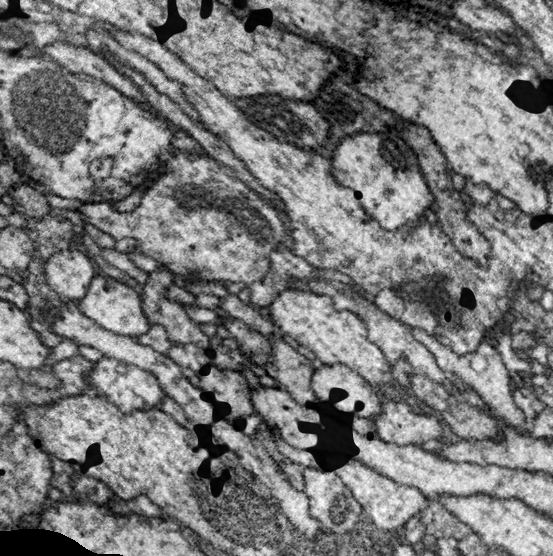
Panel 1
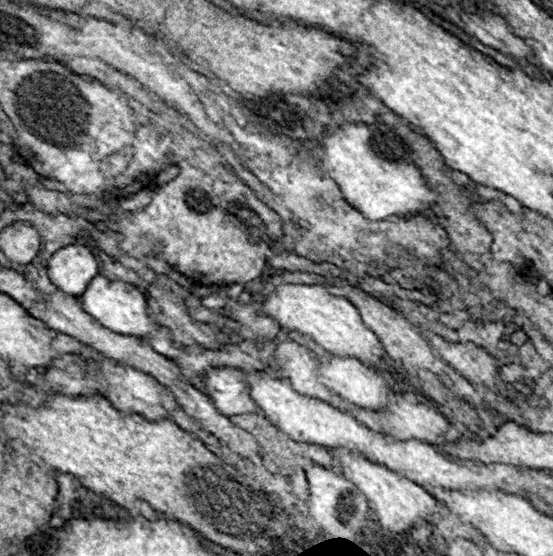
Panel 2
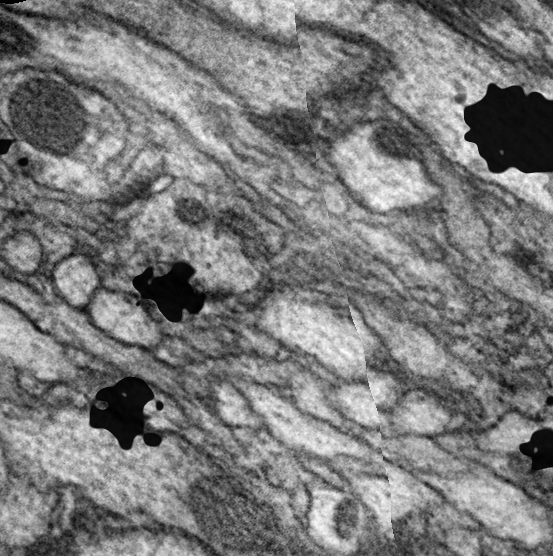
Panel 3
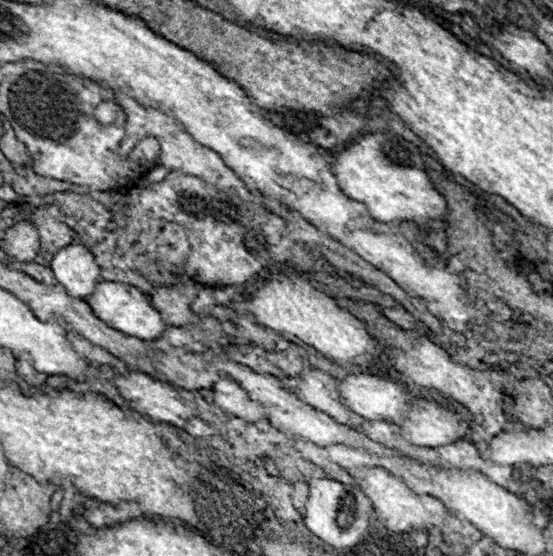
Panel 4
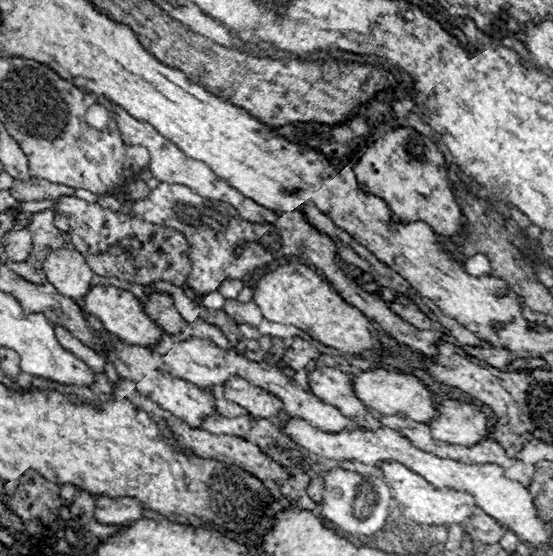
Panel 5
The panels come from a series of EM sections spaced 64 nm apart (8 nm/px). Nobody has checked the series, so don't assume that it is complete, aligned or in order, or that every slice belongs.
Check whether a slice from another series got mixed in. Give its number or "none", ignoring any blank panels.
none

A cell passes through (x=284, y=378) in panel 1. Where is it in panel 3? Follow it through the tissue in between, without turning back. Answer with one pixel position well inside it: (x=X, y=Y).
(x=311, y=393)

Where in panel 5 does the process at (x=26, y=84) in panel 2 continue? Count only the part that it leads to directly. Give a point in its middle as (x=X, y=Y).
(x=47, y=115)

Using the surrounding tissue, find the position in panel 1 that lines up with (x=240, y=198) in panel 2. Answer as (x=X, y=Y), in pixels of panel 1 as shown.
(x=239, y=198)

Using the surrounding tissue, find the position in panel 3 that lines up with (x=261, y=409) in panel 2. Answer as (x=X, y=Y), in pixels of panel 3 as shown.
(x=263, y=424)

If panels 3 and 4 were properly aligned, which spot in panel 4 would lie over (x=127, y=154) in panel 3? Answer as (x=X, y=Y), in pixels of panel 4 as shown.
(x=126, y=144)

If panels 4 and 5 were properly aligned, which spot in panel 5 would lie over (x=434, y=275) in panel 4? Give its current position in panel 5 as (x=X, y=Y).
(x=450, y=278)

